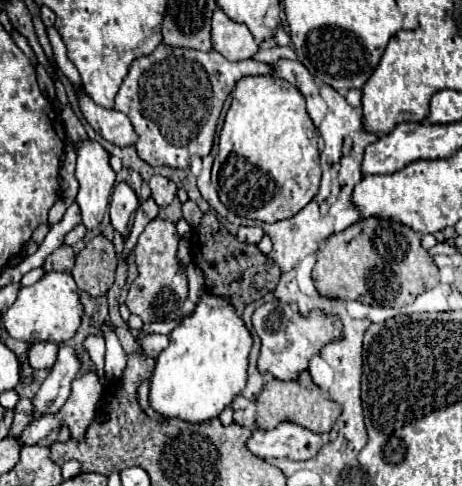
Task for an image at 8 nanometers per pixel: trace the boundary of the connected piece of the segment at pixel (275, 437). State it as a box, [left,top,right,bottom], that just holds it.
[248,421,324,461]

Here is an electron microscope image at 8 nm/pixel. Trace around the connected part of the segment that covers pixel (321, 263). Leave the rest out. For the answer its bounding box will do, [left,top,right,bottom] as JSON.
[312,217,438,307]

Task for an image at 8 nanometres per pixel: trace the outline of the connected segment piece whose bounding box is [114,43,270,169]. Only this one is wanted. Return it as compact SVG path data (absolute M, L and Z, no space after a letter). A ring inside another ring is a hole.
M160 43L148 57L136 59L130 67L130 73L126 75L118 95L116 95L116 107L118 111L126 113L128 119L134 125L134 131L138 135L136 141L136 153L140 159L144 159L152 167L172 167L172 169L186 169L190 167L192 159L196 157L206 157L212 149L214 135L216 135L216 125L220 117L220 109L234 89L236 81L246 75L268 75L270 67L264 63L256 63L252 59L244 59L238 63L226 61L218 51L196 51L196 49L186 49L186 47L168 47ZM204 71L208 75L208 81L212 85L212 109L204 111Z

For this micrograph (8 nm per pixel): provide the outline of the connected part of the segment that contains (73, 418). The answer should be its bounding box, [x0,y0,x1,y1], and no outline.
[18,369,104,445]

